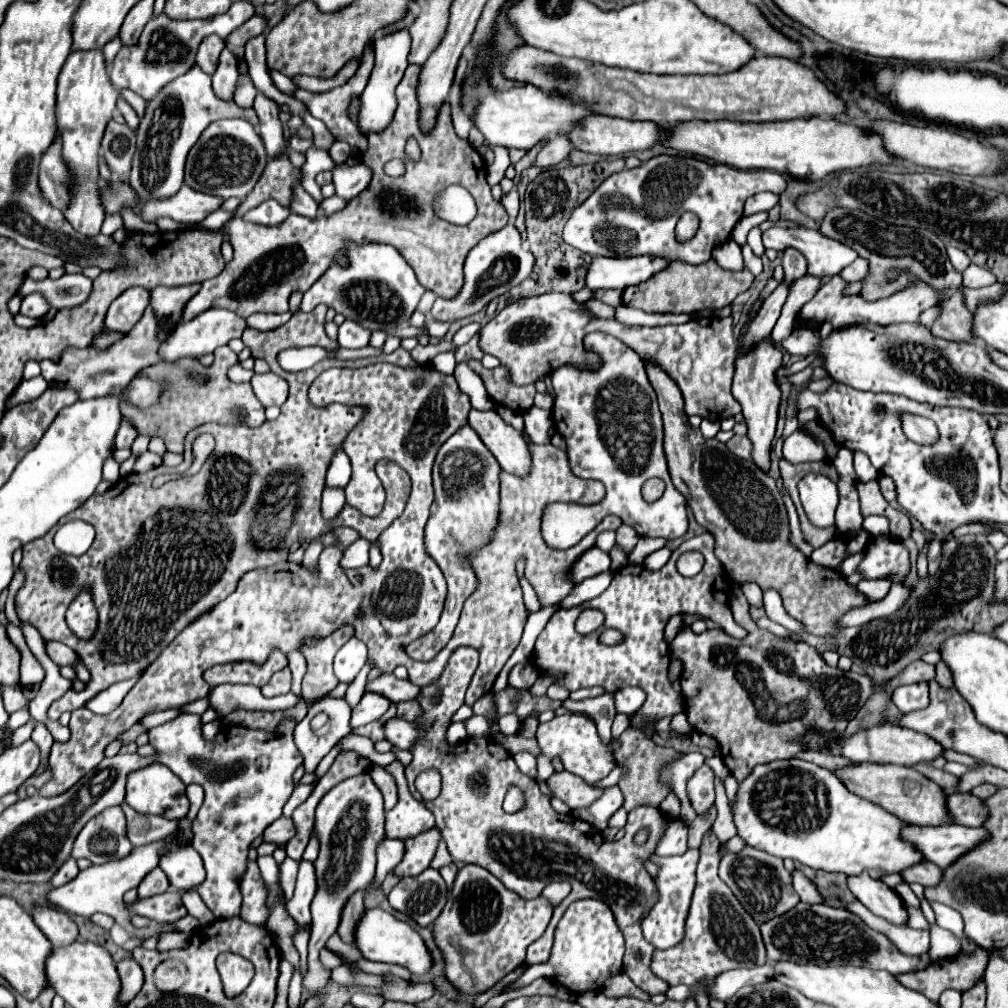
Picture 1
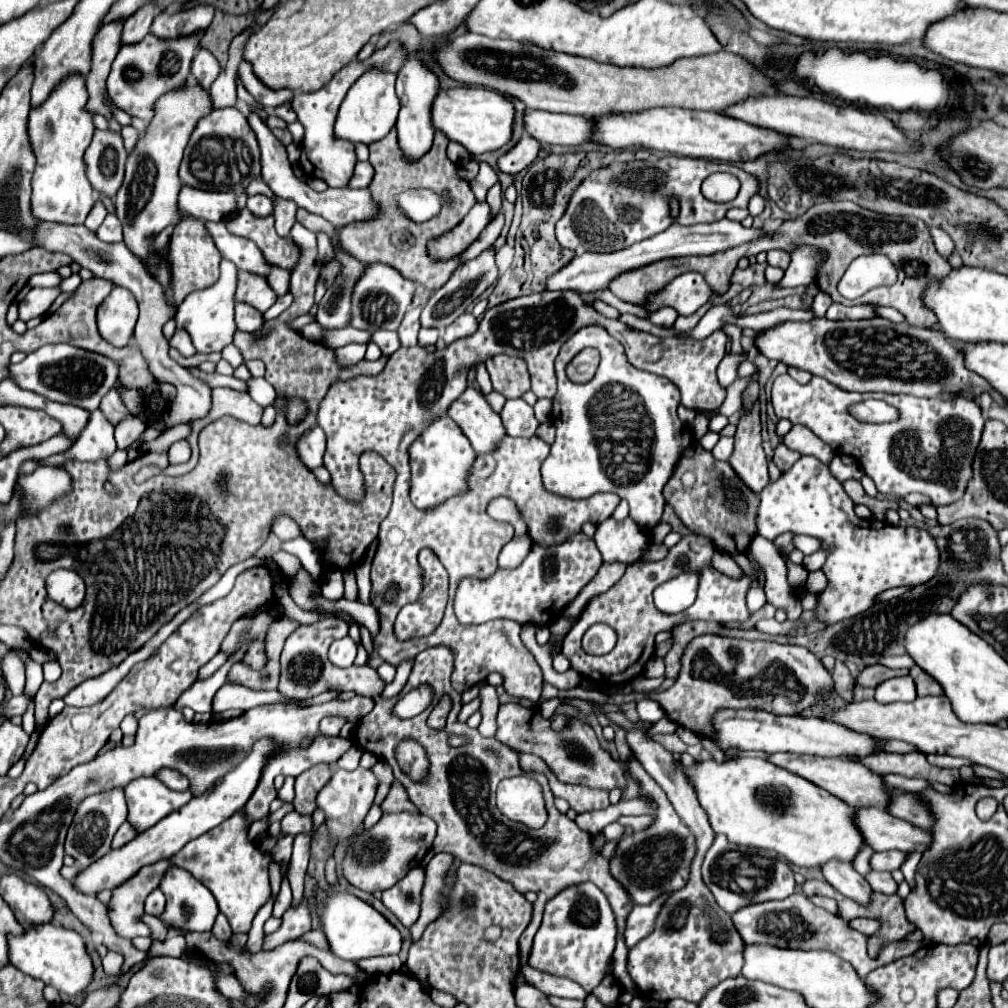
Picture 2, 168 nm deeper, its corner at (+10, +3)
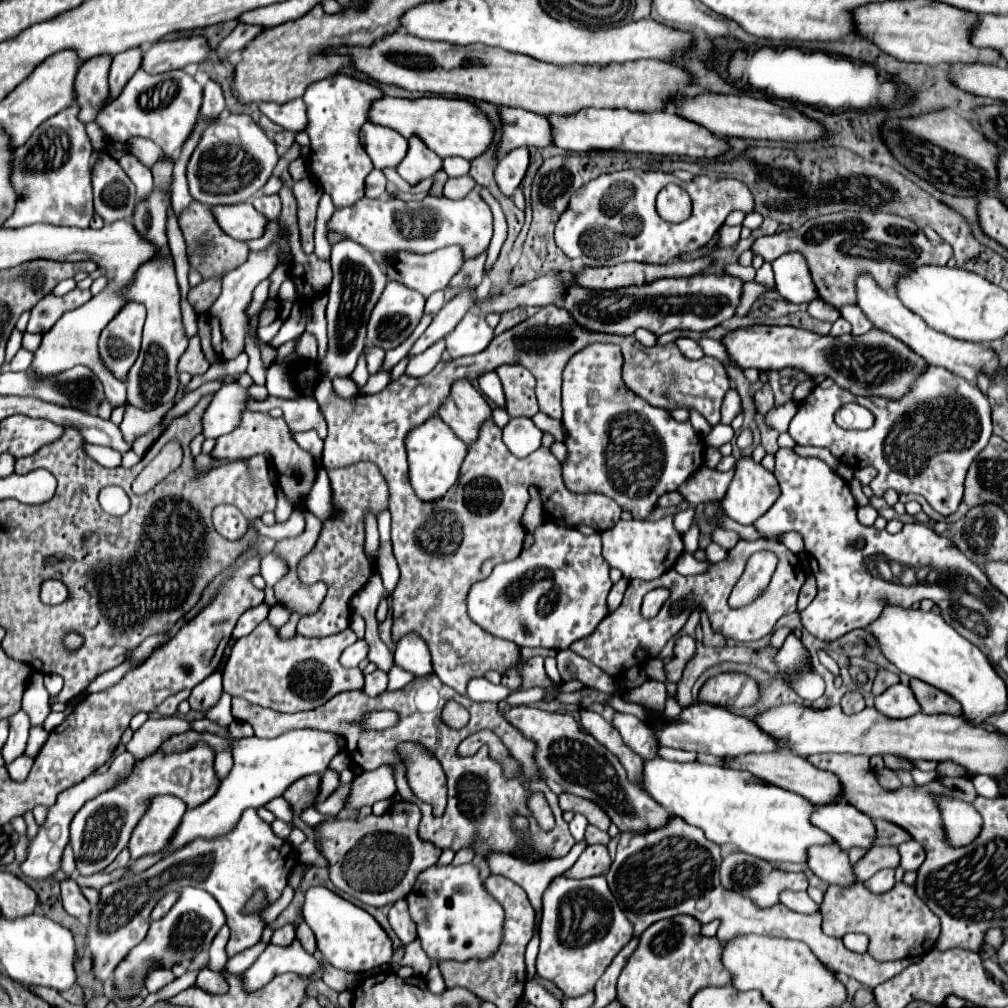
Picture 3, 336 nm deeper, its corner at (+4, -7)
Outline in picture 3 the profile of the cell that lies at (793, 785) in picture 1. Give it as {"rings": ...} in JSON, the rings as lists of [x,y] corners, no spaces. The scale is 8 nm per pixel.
{"rings":[[[656,758],[644,762],[644,788],[662,804],[670,814],[684,818],[688,824],[700,828],[708,840],[716,844],[734,844],[740,852],[752,854],[768,862],[792,862],[806,864],[808,848],[814,844],[834,844],[828,832],[822,832],[810,822],[810,816],[818,810],[816,804],[766,784],[750,772],[734,770],[728,766],[708,766],[700,762],[670,762]]]}

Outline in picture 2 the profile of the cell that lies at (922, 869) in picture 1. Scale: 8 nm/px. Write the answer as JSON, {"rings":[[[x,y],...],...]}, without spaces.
{"rings":[[[888,850],[888,852],[874,852],[872,858],[870,858],[870,866],[872,870],[886,870],[886,872],[892,872],[892,870],[898,870],[904,862],[906,854],[898,852],[898,850]]]}

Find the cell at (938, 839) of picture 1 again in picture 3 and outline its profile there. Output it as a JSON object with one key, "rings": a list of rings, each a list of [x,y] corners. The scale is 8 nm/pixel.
{"rings":[[[826,804],[818,806],[812,824],[828,832],[842,850],[860,846],[870,850],[876,840],[874,822],[852,804]]]}

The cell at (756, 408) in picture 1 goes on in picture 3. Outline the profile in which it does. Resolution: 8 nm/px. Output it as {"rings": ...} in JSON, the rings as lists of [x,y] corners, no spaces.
{"rings":[[[742,456],[736,462],[736,472],[722,500],[722,508],[728,518],[740,524],[754,524],[754,520],[758,520],[778,500],[778,496],[780,496],[780,486],[778,486],[776,476],[768,472],[760,462],[754,462],[752,456]]]}

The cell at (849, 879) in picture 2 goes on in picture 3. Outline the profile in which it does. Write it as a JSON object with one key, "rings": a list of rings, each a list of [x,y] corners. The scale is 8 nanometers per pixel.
{"rings":[[[838,844],[808,848],[808,868],[824,882],[840,888],[848,888],[858,882],[848,854]]]}

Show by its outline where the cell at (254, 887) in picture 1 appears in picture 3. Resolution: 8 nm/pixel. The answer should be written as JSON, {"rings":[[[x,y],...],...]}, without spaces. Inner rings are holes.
{"rings":[[[248,808],[244,810],[238,828],[234,828],[228,836],[222,836],[220,840],[194,840],[194,844],[188,844],[176,850],[172,856],[166,856],[164,862],[154,864],[140,874],[126,876],[104,886],[100,890],[100,904],[92,910],[92,926],[88,930],[88,948],[94,958],[96,978],[102,982],[110,978],[120,960],[124,960],[124,956],[128,956],[128,952],[146,938],[150,912],[156,902],[164,898],[166,892],[174,892],[186,886],[210,892],[220,904],[230,928],[230,939],[226,946],[229,958],[254,946],[260,940],[258,928],[262,926],[264,930],[260,914],[282,896],[288,874],[294,868],[296,860],[298,854],[294,852],[292,844],[278,838],[272,832],[270,824],[266,824],[256,814],[256,810]],[[258,890],[264,892],[266,904],[260,910],[244,912],[248,900]]]}

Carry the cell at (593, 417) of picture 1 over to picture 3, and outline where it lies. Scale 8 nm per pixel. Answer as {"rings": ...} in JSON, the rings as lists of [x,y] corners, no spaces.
{"rings":[[[602,342],[590,344],[590,346],[582,348],[582,350],[576,352],[576,354],[570,358],[570,362],[566,364],[564,374],[562,374],[562,378],[564,378],[564,384],[562,384],[562,408],[564,408],[564,418],[562,418],[562,424],[564,424],[566,432],[568,432],[568,438],[566,438],[566,442],[564,442],[566,448],[568,448],[568,456],[566,456],[564,464],[562,464],[562,478],[564,478],[564,484],[566,484],[566,488],[568,488],[570,492],[574,492],[574,494],[590,494],[590,492],[592,492],[592,494],[604,494],[604,496],[612,498],[622,510],[630,512],[634,520],[646,520],[646,518],[654,512],[654,508],[658,506],[658,500],[660,500],[662,494],[676,490],[676,488],[678,488],[680,484],[684,484],[696,470],[702,468],[702,464],[704,464],[704,440],[694,432],[694,428],[692,428],[690,422],[684,422],[684,424],[682,424],[682,422],[676,422],[676,420],[670,416],[668,410],[654,408],[654,406],[648,404],[644,398],[636,396],[636,394],[624,384],[624,380],[622,380],[622,364],[624,364],[624,358],[622,358],[620,346],[618,346],[618,344],[602,344]]]}

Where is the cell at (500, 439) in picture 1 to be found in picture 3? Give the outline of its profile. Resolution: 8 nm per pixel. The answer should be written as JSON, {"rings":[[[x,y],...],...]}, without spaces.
{"rings":[[[460,380],[454,384],[438,416],[466,446],[472,446],[478,440],[482,424],[492,418],[492,408],[468,380]]]}

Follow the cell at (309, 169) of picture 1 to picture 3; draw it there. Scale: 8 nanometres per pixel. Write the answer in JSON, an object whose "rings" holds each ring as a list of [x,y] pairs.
{"rings":[[[346,74],[314,82],[308,88],[308,124],[306,134],[310,136],[310,172],[320,182],[322,190],[328,192],[336,208],[354,204],[364,196],[364,180],[372,172],[372,160],[358,142],[358,130],[366,122],[366,116],[376,100],[384,98],[378,84],[360,80]]]}

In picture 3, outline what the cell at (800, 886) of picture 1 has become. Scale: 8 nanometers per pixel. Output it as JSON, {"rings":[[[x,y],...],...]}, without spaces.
{"rings":[[[862,882],[854,884],[852,888],[830,886],[820,904],[820,912],[830,918],[840,916],[840,928],[824,928],[828,936],[842,938],[848,932],[866,934],[870,938],[868,954],[878,962],[924,956],[934,948],[934,942],[940,936],[940,920],[916,896],[914,886],[906,886],[904,882],[898,882],[892,890],[884,894],[868,892]]]}

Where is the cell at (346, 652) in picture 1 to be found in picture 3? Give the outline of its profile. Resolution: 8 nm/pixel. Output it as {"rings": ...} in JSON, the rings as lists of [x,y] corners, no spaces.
{"rings":[[[356,640],[352,646],[348,646],[342,656],[340,656],[340,664],[344,668],[356,668],[360,660],[366,658],[366,652],[368,652],[368,646],[364,640]]]}

